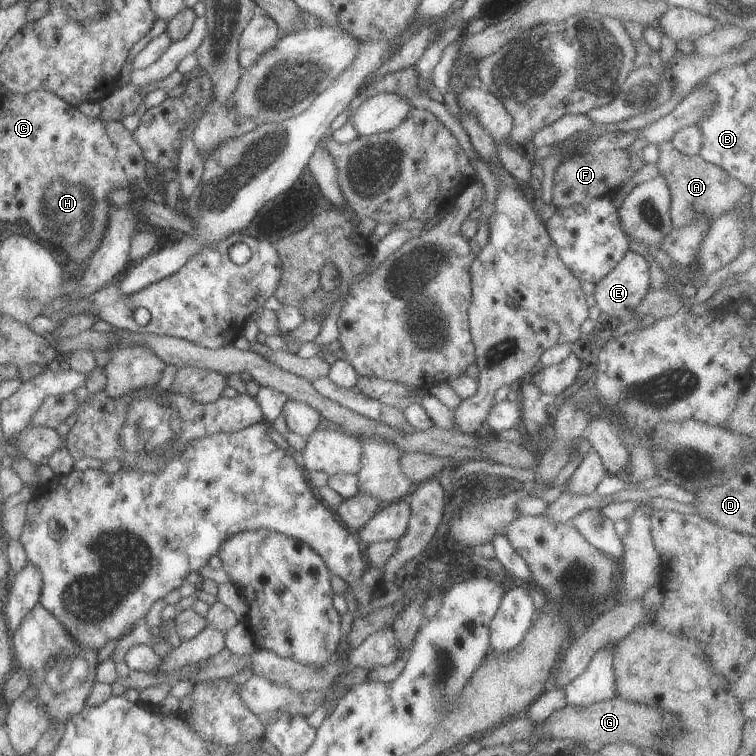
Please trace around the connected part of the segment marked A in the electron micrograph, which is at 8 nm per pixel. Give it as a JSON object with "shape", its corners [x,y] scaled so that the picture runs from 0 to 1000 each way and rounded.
{"shape":[[[885,187],[869,192],[869,234],[878,237],[886,255],[886,296],[903,300],[918,291],[921,284],[948,288],[958,283],[960,275],[988,272],[993,251],[968,238],[956,225],[931,214],[923,205],[907,206],[888,194]]]}

